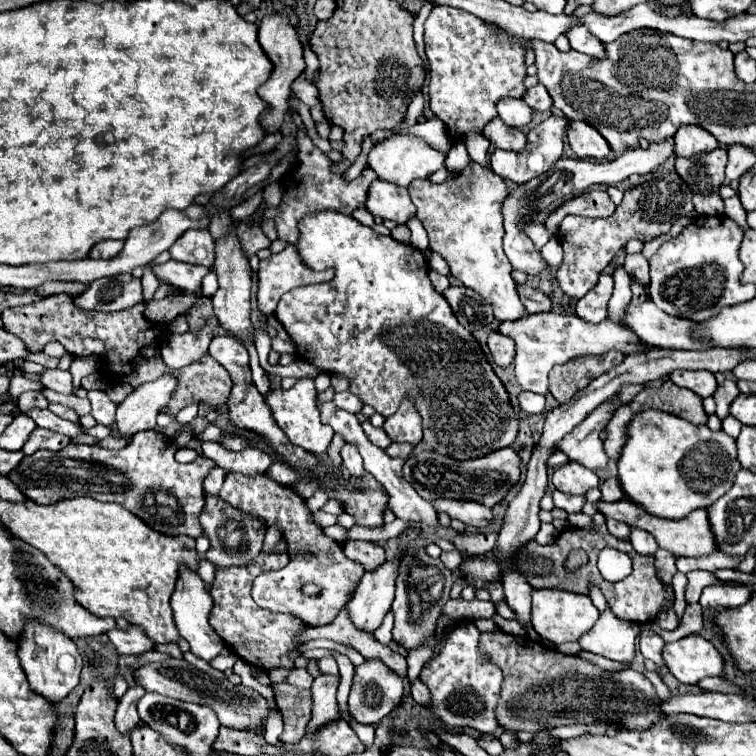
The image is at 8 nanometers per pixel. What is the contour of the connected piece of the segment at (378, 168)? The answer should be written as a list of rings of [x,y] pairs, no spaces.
[[[394,134],[392,138],[376,144],[370,150],[370,154],[368,154],[368,166],[378,174],[380,180],[386,180],[386,182],[392,182],[392,184],[398,184],[398,186],[408,186],[412,180],[416,180],[416,178],[428,178],[430,174],[434,174],[436,170],[440,170],[444,166],[444,158],[446,158],[446,154],[430,148],[420,138]]]

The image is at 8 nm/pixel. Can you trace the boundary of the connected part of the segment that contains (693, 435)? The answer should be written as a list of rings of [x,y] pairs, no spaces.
[[[646,410],[634,416],[628,426],[628,440],[618,460],[618,480],[630,500],[646,512],[680,520],[698,508],[708,508],[724,496],[740,470],[736,440],[724,430],[710,430],[674,414]]]

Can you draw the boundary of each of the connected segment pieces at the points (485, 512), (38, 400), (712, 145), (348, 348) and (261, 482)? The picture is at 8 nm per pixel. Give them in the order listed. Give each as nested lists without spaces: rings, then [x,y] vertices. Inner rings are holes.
[[[442,498],[442,500],[434,500],[432,502],[434,510],[436,512],[446,512],[450,518],[456,518],[460,522],[464,522],[466,526],[476,526],[476,528],[482,528],[486,526],[494,514],[490,508],[474,502],[474,500],[448,500],[448,498]]]
[[[22,392],[18,398],[18,406],[24,406],[26,412],[34,408],[48,408],[48,400],[40,392]]]
[[[682,126],[674,136],[674,154],[682,158],[690,158],[702,152],[712,152],[716,148],[718,140],[710,136],[710,132],[698,126]]]
[[[322,212],[322,214],[306,216],[306,220],[302,220],[302,224],[300,224],[300,238],[298,238],[296,246],[298,246],[298,252],[300,252],[302,260],[312,270],[336,268],[336,276],[330,282],[294,288],[294,290],[286,292],[280,298],[280,302],[278,302],[276,318],[282,322],[284,330],[292,338],[292,342],[296,340],[296,356],[298,356],[298,360],[312,362],[320,372],[326,372],[326,374],[342,374],[342,376],[346,376],[348,382],[350,382],[348,392],[352,392],[354,396],[358,396],[362,400],[362,404],[372,406],[384,418],[392,416],[400,408],[400,404],[404,400],[410,400],[414,404],[414,408],[418,410],[418,414],[422,418],[422,424],[424,424],[424,444],[428,448],[432,448],[434,452],[444,454],[444,456],[450,456],[454,460],[482,458],[482,456],[486,456],[490,452],[496,452],[496,450],[502,450],[502,448],[510,446],[516,440],[520,418],[518,418],[514,406],[510,404],[508,390],[502,384],[502,380],[496,376],[496,372],[492,370],[492,366],[486,360],[486,354],[482,352],[482,346],[478,344],[478,340],[454,318],[452,308],[446,302],[446,298],[434,290],[434,286],[432,286],[432,282],[428,278],[428,260],[426,260],[424,252],[420,252],[418,248],[414,248],[410,244],[398,242],[392,236],[380,236],[372,228],[368,228],[368,226],[360,224],[358,220],[354,220],[352,216],[344,216],[344,214],[338,214],[338,212]]]
[[[228,472],[220,496],[240,508],[242,512],[258,518],[264,526],[276,526],[282,534],[282,540],[288,546],[290,562],[278,572],[266,572],[254,580],[252,598],[260,608],[272,612],[286,612],[298,616],[306,626],[324,626],[334,622],[342,606],[352,598],[356,592],[362,576],[364,566],[356,560],[346,558],[344,546],[324,534],[324,530],[312,520],[312,512],[302,496],[298,496],[290,486],[284,486],[272,480],[268,474],[244,476],[238,472]],[[304,582],[314,582],[320,586],[320,594],[306,596],[300,592]]]

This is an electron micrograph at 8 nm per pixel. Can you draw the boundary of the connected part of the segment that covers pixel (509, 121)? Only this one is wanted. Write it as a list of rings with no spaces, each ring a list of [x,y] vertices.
[[[502,98],[496,110],[502,122],[512,128],[522,128],[532,120],[532,108],[522,98]]]

